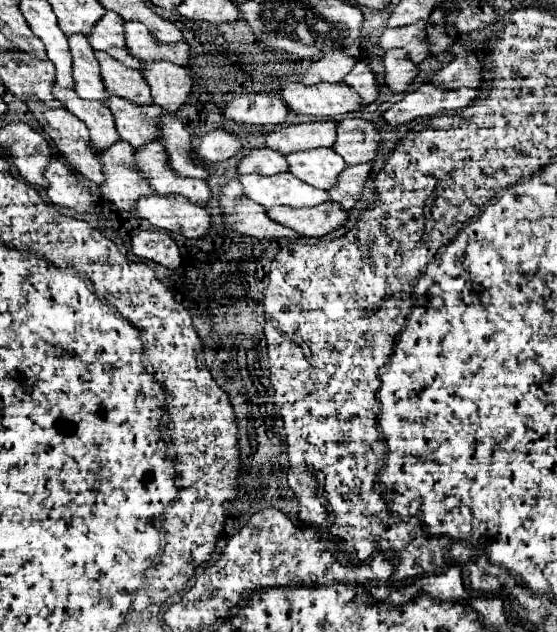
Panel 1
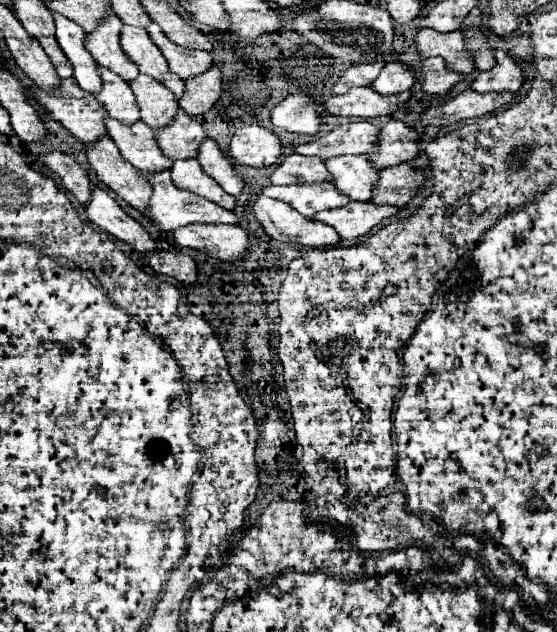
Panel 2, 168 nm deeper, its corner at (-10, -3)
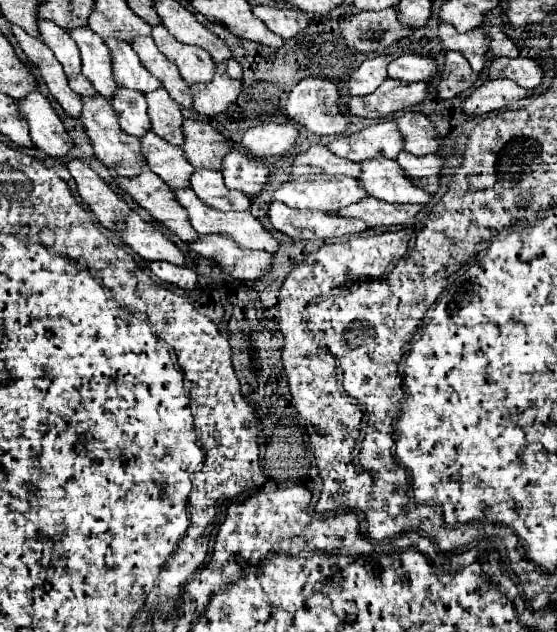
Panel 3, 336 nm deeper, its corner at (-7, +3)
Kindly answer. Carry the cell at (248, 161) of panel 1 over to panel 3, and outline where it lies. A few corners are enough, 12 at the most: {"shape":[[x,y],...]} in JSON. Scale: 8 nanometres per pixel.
{"shape":[[328,146],[296,156],[292,174],[344,174],[358,178],[360,164]]}

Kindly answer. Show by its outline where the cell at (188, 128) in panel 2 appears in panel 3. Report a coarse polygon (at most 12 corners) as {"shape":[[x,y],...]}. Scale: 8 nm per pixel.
{"shape":[[184,120],[184,152],[192,166],[220,170],[232,150],[208,122]]}

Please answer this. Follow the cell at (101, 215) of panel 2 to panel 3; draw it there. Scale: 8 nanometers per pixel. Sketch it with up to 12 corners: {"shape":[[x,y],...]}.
{"shape":[[128,216],[120,238],[148,262],[186,266],[156,224]]}

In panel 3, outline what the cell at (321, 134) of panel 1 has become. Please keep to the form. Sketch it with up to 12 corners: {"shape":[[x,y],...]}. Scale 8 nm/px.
{"shape":[[394,120],[334,138],[328,148],[352,162],[396,158],[404,136]]}

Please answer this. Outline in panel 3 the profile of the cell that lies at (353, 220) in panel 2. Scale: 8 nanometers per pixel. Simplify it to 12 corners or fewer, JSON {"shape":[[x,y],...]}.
{"shape":[[368,196],[338,216],[370,226],[406,224],[424,206]]}

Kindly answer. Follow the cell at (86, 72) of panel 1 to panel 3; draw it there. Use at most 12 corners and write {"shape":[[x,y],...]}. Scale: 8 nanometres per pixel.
{"shape":[[120,88],[114,96],[120,128],[142,138],[150,132],[144,94]]}

